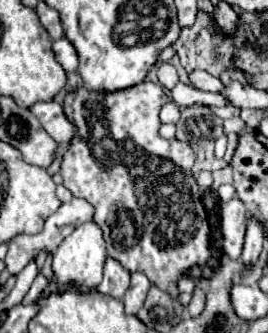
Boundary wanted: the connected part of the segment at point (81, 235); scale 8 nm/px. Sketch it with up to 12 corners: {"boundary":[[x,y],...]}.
{"boundary":[[93,221],[79,225],[53,253],[57,283],[95,289],[105,239]]}

